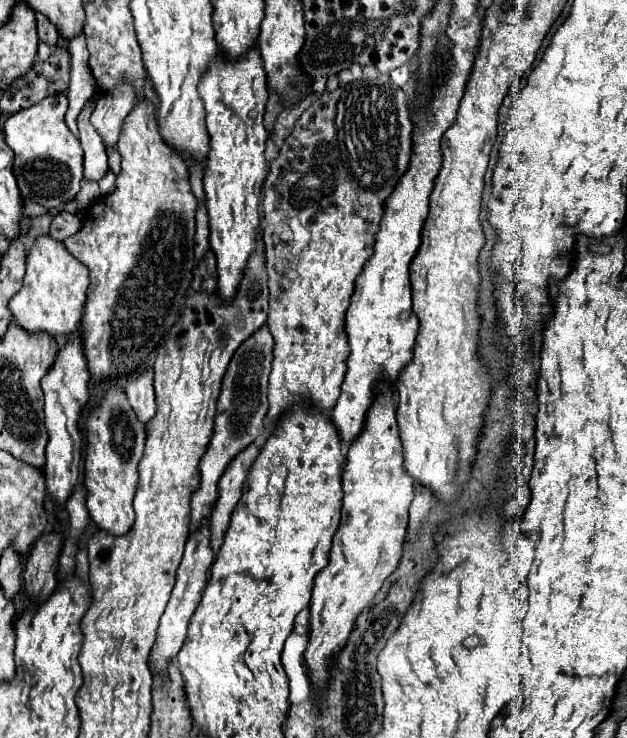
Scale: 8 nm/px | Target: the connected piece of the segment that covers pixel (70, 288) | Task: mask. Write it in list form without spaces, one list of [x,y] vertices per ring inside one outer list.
[[[39,237],[27,253],[27,273],[23,277],[21,291],[9,301],[13,323],[29,335],[47,333],[51,337],[71,335],[79,329],[83,307],[87,299],[89,271],[83,263],[65,253],[65,245],[51,239]]]

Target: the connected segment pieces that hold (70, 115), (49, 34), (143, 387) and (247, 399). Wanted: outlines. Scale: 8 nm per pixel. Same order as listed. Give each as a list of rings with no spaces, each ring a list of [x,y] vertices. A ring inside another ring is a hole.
[[[81,35],[79,39],[75,39],[73,43],[69,43],[69,53],[71,53],[71,81],[69,81],[69,89],[67,89],[67,99],[69,99],[69,111],[67,111],[67,125],[71,127],[71,131],[75,133],[75,137],[79,135],[77,131],[77,115],[81,113],[81,109],[85,107],[85,101],[95,93],[95,79],[91,75],[89,69],[89,51],[85,45],[85,37]]]
[[[37,15],[37,33],[39,33],[39,41],[47,43],[49,47],[55,47],[59,41],[57,29],[43,15]]]
[[[145,371],[143,375],[131,379],[129,385],[125,387],[125,393],[137,419],[147,427],[157,413],[155,391],[153,391],[153,371]]]
[[[263,325],[239,345],[239,349],[235,351],[227,367],[221,393],[217,399],[213,437],[199,463],[199,487],[193,491],[193,497],[191,497],[189,535],[193,535],[201,527],[201,521],[211,513],[217,501],[217,481],[221,479],[227,465],[235,459],[235,455],[239,455],[245,447],[249,447],[265,431],[267,379],[271,373],[271,361],[273,361],[273,335],[269,327]]]

